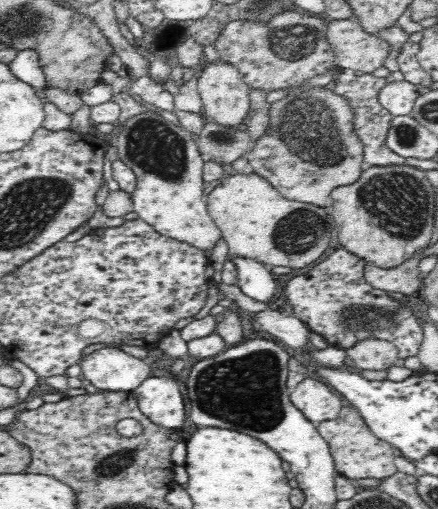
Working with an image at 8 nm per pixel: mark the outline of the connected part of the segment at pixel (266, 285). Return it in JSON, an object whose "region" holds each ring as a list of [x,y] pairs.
{"region":[[[234,257],[231,261],[238,273],[237,286],[246,296],[266,303],[274,296],[276,282],[269,266],[251,258]]]}

